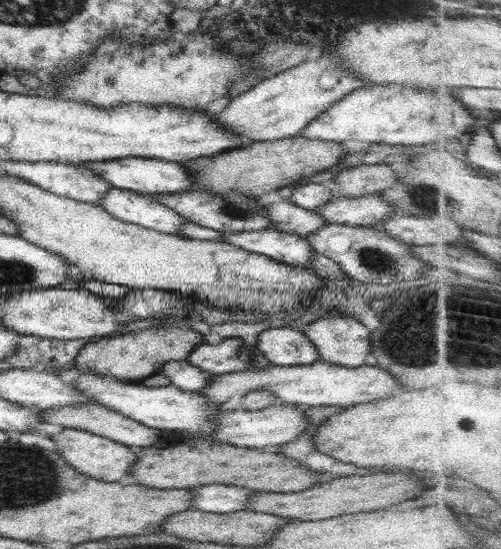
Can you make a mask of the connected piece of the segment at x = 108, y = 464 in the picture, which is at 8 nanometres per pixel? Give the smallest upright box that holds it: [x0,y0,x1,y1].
[55,429,137,482]

